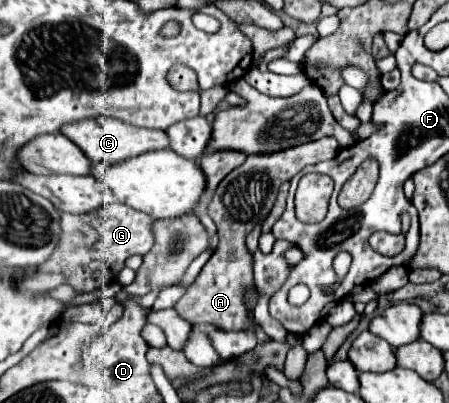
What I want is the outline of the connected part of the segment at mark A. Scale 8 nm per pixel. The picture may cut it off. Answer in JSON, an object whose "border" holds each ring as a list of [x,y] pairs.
{"border":[[[322,138],[310,144],[300,144],[294,148],[286,148],[282,152],[272,154],[252,154],[246,158],[242,166],[232,170],[216,188],[208,214],[218,228],[220,244],[214,250],[212,258],[204,264],[198,278],[192,282],[188,292],[176,302],[178,314],[190,324],[212,324],[220,330],[246,330],[254,324],[258,336],[266,336],[264,330],[250,318],[244,296],[254,288],[254,258],[248,252],[244,240],[250,230],[272,210],[278,190],[284,182],[288,182],[294,174],[298,174],[306,164],[316,164],[322,160],[330,160],[338,154],[338,142],[330,138]]]}

